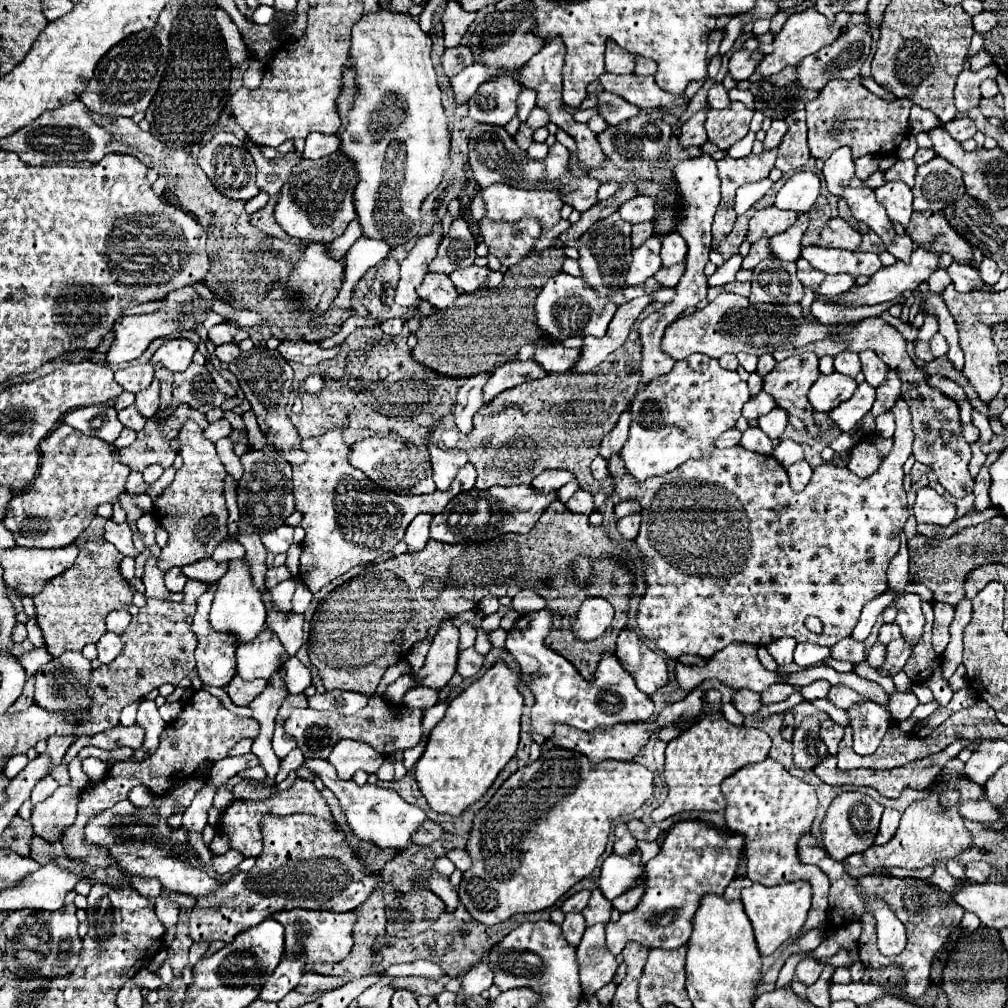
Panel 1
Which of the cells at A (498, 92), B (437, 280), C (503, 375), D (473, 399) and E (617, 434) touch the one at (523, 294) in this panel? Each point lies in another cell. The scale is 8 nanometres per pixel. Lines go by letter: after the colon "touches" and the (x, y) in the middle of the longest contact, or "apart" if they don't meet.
A: apart
B: touches (450, 304)
C: touches (502, 364)
D: touches (476, 374)
E: apart

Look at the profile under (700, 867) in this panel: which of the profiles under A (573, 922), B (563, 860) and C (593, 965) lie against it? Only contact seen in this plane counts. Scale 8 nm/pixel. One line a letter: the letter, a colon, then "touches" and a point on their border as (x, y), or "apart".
A: apart
B: apart
C: touches (605, 942)

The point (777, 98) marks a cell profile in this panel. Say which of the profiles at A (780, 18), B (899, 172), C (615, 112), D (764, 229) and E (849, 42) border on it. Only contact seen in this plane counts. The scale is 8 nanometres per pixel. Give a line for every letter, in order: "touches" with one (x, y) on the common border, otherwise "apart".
A: apart
B: apart
C: apart
D: apart
E: touches (797, 77)

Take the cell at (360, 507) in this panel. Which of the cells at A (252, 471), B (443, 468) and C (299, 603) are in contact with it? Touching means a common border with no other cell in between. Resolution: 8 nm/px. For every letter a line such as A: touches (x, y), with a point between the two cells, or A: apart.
A: touches (293, 488)
B: touches (451, 481)
C: touches (305, 585)

